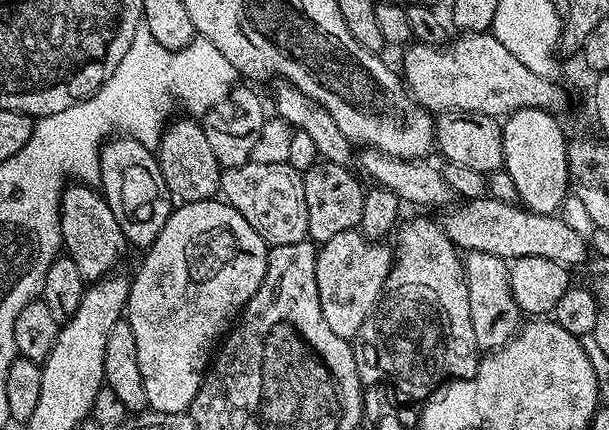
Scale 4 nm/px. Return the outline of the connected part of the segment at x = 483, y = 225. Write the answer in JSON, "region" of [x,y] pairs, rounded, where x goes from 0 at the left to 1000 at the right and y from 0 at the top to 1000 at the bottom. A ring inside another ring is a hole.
{"region":[[[803,453],[747,474],[732,488],[736,495],[724,509],[724,526],[727,544],[755,584],[796,584],[803,593],[816,593],[828,602],[887,598],[908,602],[908,612],[921,612],[933,621],[954,614],[964,588],[967,598],[966,563],[947,537],[941,537],[941,528],[934,528],[934,519],[928,519],[923,502],[874,495],[857,474],[837,477]]]}

